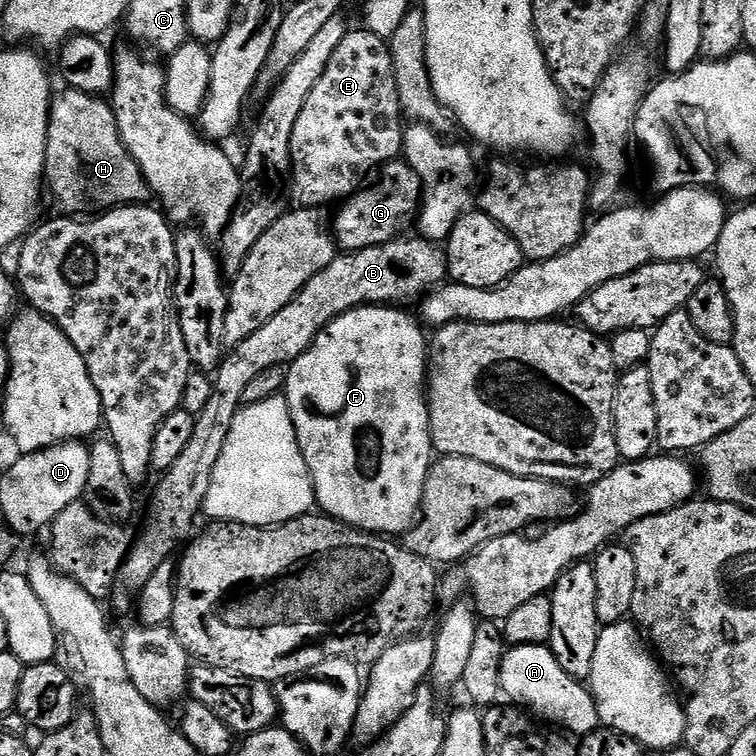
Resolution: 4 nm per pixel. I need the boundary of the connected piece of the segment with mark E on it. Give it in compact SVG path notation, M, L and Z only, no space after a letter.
M349 31L346 39L338 46L338 50L334 50L330 66L326 66L322 78L318 78L314 90L310 90L310 98L306 98L306 106L302 106L298 122L294 122L294 134L290 142L292 151L290 200L293 200L293 205L301 208L323 209L324 204L335 205L337 202L347 200L349 196L355 196L365 187L372 168L379 169L388 161L397 159L404 147L406 121L400 111L389 41L383 40L373 32L359 31Z

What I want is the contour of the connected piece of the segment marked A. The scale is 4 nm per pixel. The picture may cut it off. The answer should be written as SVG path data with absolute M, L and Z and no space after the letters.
M543 644L512 646L505 651L500 691L505 697L509 696L512 699L509 701L513 705L535 714L541 721L549 720L549 722L544 722L573 737L589 736L591 732L597 731L601 727L596 700L591 691L581 681L566 674L566 670L562 670L562 666L558 662L558 658L554 658L551 647Z

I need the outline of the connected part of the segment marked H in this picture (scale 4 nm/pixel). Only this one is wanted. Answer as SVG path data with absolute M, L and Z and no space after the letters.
M64 90L52 102L52 112L48 116L48 145L44 155L44 174L47 187L68 208L88 208L92 196L100 206L123 206L139 204L150 196L148 182L138 162L128 153L120 130L116 125L115 111L107 99L91 96L85 92Z

